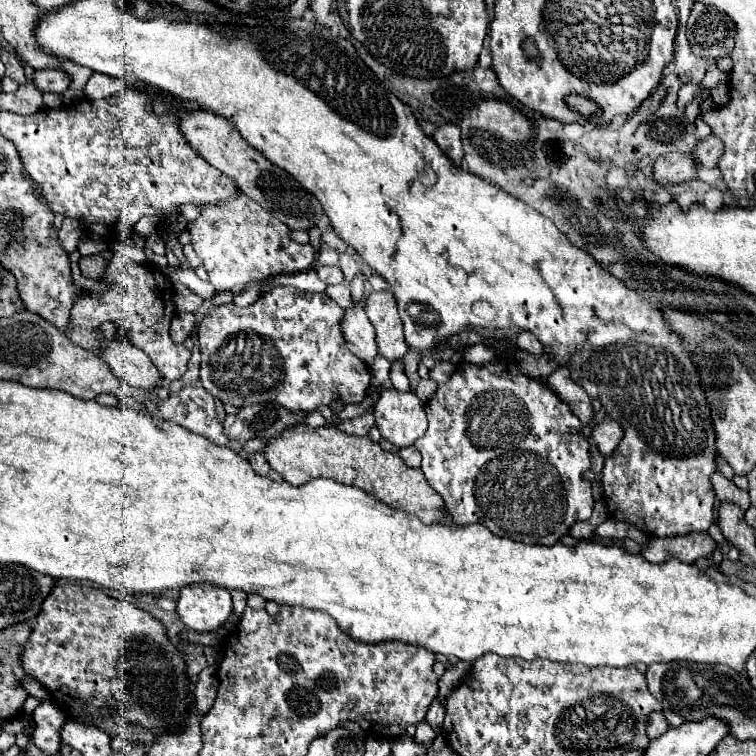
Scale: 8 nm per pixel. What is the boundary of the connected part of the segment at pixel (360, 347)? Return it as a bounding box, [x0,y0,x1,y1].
[341,304,379,366]

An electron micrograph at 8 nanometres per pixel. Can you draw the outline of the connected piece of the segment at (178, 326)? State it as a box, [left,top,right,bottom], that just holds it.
[169,312,195,344]

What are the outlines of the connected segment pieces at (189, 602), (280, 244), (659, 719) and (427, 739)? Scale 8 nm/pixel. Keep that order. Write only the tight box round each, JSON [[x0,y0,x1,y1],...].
[[177,584,233,632],[187,192,317,290],[647,712,669,740],[415,722,435,744]]

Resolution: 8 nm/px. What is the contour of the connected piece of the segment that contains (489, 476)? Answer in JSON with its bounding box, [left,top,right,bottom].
[415,356,593,546]

